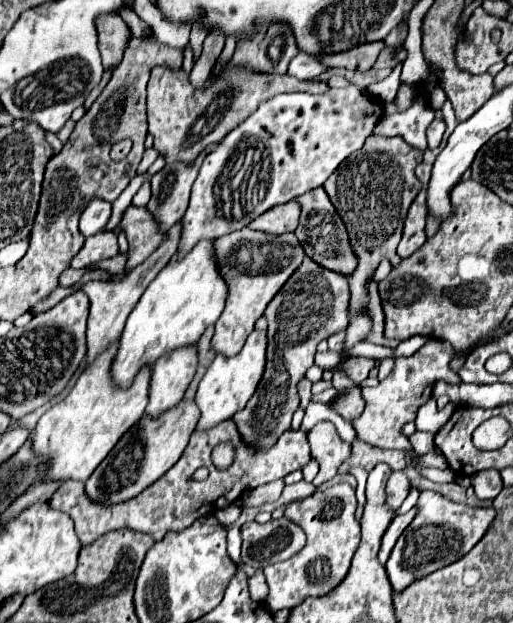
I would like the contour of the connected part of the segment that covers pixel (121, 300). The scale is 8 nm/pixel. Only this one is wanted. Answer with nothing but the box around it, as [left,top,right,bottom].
[81,224,181,368]

